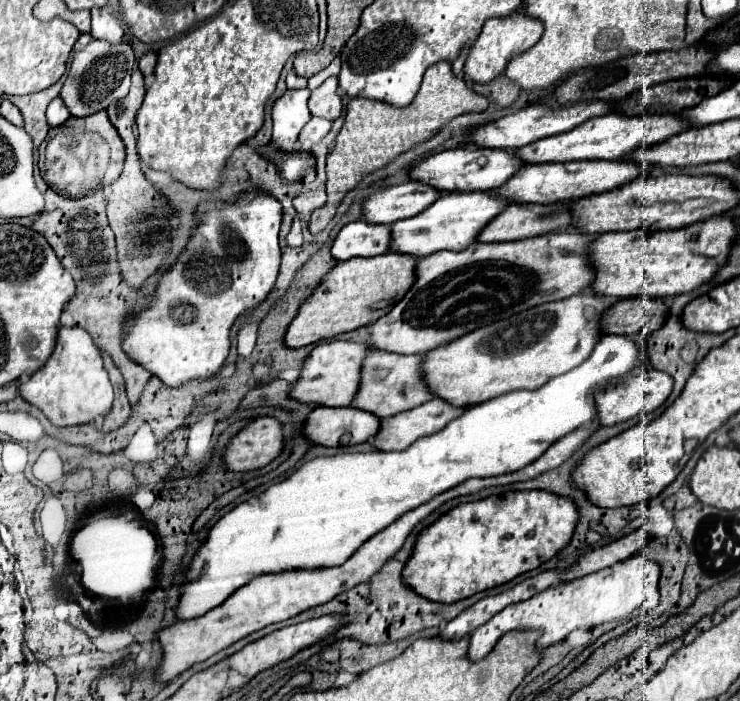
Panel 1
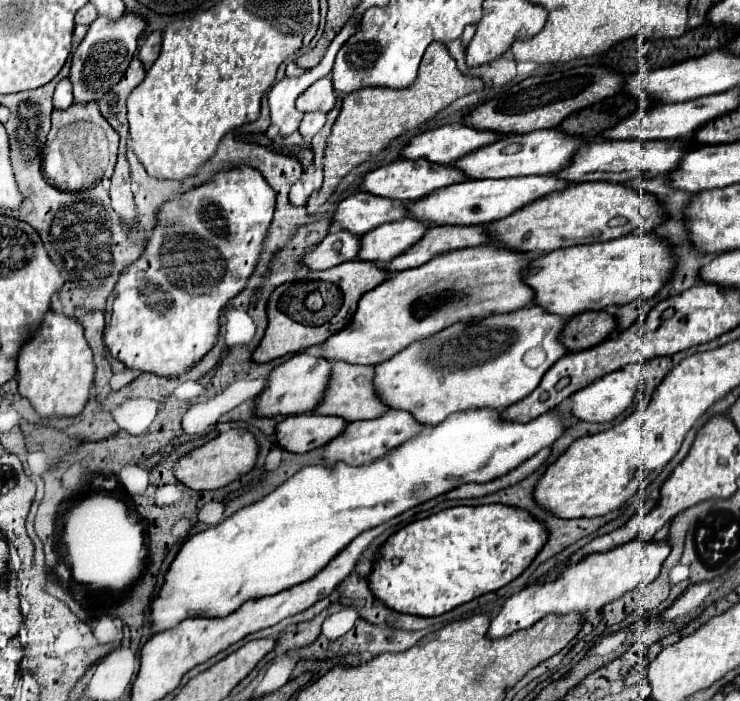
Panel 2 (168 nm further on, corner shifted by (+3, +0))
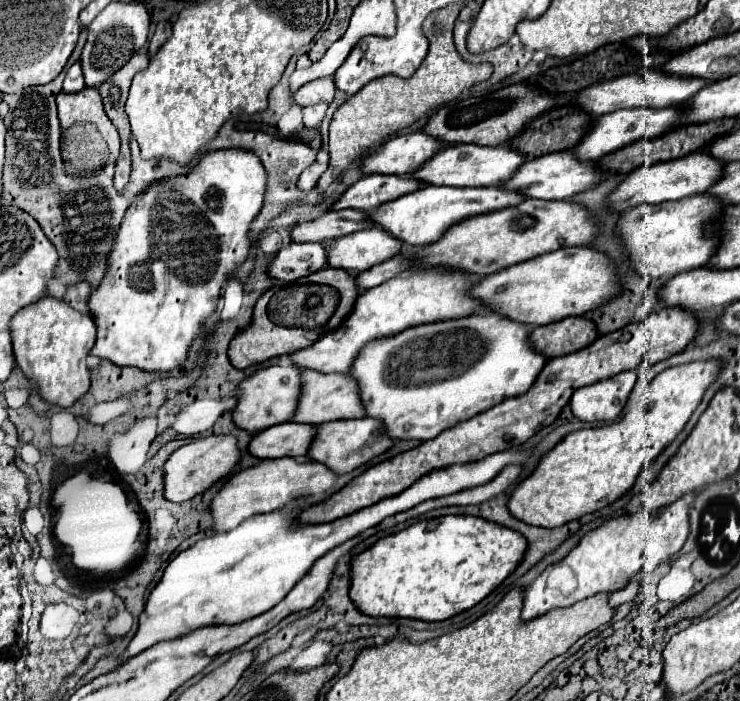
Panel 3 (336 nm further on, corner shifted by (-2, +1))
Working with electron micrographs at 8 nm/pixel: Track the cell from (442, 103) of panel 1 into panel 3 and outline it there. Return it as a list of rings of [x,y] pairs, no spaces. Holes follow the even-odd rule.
[[[450,8],[450,12],[434,12],[434,16],[428,16],[424,32],[430,40],[428,56],[424,58],[422,66],[414,72],[412,78],[394,78],[394,76],[382,76],[378,80],[372,80],[362,90],[358,90],[354,96],[350,96],[334,114],[334,120],[330,124],[330,166],[320,178],[318,192],[326,192],[328,186],[364,152],[372,152],[374,148],[380,148],[386,140],[390,140],[400,130],[412,126],[422,116],[436,112],[442,104],[456,100],[464,90],[470,86],[484,82],[492,74],[492,64],[466,64],[454,46],[452,40],[452,28],[454,20],[458,16],[460,8]]]

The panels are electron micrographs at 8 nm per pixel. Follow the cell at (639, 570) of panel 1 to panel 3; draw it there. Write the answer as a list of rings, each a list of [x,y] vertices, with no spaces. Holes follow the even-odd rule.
[[[682,498],[676,500],[674,504],[670,504],[668,508],[662,510],[662,514],[658,518],[652,518],[646,512],[636,512],[630,516],[620,516],[614,520],[604,522],[600,528],[588,532],[574,550],[570,550],[570,554],[562,560],[562,564],[566,564],[574,576],[576,576],[576,588],[562,596],[558,594],[558,598],[548,598],[548,594],[544,596],[546,586],[540,586],[540,582],[546,580],[548,570],[538,576],[524,592],[524,606],[522,606],[522,620],[534,620],[554,608],[564,608],[564,606],[572,606],[578,600],[584,600],[588,596],[596,596],[600,592],[612,594],[616,590],[620,590],[632,576],[636,576],[644,562],[648,560],[648,564],[652,564],[652,568],[660,566],[662,562],[670,560],[670,556],[676,556],[680,552],[680,548],[686,542],[688,536],[688,506],[690,506],[690,498]]]

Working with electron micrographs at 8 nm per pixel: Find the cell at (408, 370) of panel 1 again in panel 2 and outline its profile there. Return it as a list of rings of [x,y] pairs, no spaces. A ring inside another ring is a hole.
[[[333,363],[333,377],[329,377],[329,389],[325,389],[325,397],[321,399],[321,405],[313,409],[315,415],[329,415],[329,417],[341,417],[345,421],[357,421],[357,419],[373,419],[389,411],[387,405],[379,401],[375,395],[369,379],[373,377],[373,367],[367,365],[349,365],[349,363]],[[359,377],[365,381],[359,383]]]

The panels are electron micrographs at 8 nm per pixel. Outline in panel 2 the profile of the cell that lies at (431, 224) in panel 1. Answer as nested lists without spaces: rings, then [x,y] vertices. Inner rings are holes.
[[[411,217],[379,225],[377,229],[371,229],[369,233],[361,235],[359,259],[373,263],[389,263],[395,257],[399,257],[405,249],[415,245],[427,229],[429,225]]]

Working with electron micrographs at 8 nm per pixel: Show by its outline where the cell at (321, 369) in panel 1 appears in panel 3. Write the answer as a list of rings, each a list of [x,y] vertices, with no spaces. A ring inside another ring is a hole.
[[[278,364],[268,366],[246,378],[238,388],[238,406],[232,414],[234,424],[248,432],[264,430],[282,422],[290,422],[298,410],[298,400],[302,392],[302,368],[296,364]]]

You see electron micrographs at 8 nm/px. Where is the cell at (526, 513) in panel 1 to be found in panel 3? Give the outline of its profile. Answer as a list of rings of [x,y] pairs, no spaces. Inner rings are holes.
[[[440,516],[378,540],[352,560],[350,598],[368,616],[446,620],[498,588],[522,562],[528,542],[520,532],[480,516]]]

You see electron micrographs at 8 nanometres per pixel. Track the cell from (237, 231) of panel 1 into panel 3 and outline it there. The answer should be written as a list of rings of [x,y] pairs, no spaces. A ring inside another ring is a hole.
[[[230,148],[230,150],[216,150],[216,152],[202,156],[200,164],[194,170],[190,170],[188,174],[174,176],[170,180],[152,184],[142,196],[138,196],[138,200],[134,200],[132,208],[128,208],[128,212],[120,224],[118,240],[114,242],[114,252],[110,252],[110,272],[106,272],[102,284],[98,288],[94,288],[92,296],[90,296],[90,312],[94,312],[94,320],[98,326],[98,340],[90,354],[98,356],[98,358],[106,358],[106,360],[114,362],[116,366],[134,366],[134,368],[140,368],[146,372],[170,372],[174,368],[180,368],[188,360],[190,346],[202,332],[206,318],[210,318],[214,314],[224,282],[230,276],[234,276],[236,268],[240,268],[248,258],[250,224],[254,222],[254,218],[260,214],[260,210],[264,206],[266,182],[268,182],[268,174],[266,174],[266,168],[262,166],[262,162],[258,160],[258,156],[254,156],[252,152],[246,152],[246,150]]]

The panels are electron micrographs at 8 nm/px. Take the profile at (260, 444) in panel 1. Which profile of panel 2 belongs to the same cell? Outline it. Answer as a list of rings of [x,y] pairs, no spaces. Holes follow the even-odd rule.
[[[229,429],[229,431],[219,433],[215,439],[207,441],[205,445],[201,445],[201,447],[189,451],[187,455],[183,455],[175,463],[175,479],[179,483],[183,483],[185,487],[195,489],[195,491],[219,489],[219,487],[225,487],[227,483],[239,479],[247,471],[251,471],[251,467],[255,465],[257,453],[259,453],[257,441],[249,431]]]

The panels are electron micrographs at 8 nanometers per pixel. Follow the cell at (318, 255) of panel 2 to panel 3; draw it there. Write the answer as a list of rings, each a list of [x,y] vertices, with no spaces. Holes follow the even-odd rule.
[[[292,242],[268,266],[272,278],[296,282],[302,276],[314,274],[328,266],[328,246],[320,242]]]

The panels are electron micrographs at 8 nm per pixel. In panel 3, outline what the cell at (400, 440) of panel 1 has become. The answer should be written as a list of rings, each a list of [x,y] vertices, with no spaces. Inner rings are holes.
[[[370,416],[360,418],[360,420],[338,420],[338,422],[318,426],[318,434],[308,450],[308,456],[320,464],[326,464],[336,474],[348,474],[354,468],[390,450],[392,444],[394,444],[394,438],[386,434],[382,420],[376,420]]]

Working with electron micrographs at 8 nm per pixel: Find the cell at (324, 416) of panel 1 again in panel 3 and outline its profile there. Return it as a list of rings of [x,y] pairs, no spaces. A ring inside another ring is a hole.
[[[298,422],[276,424],[254,436],[248,450],[258,458],[306,456],[316,432],[318,426],[314,424],[298,424]]]

